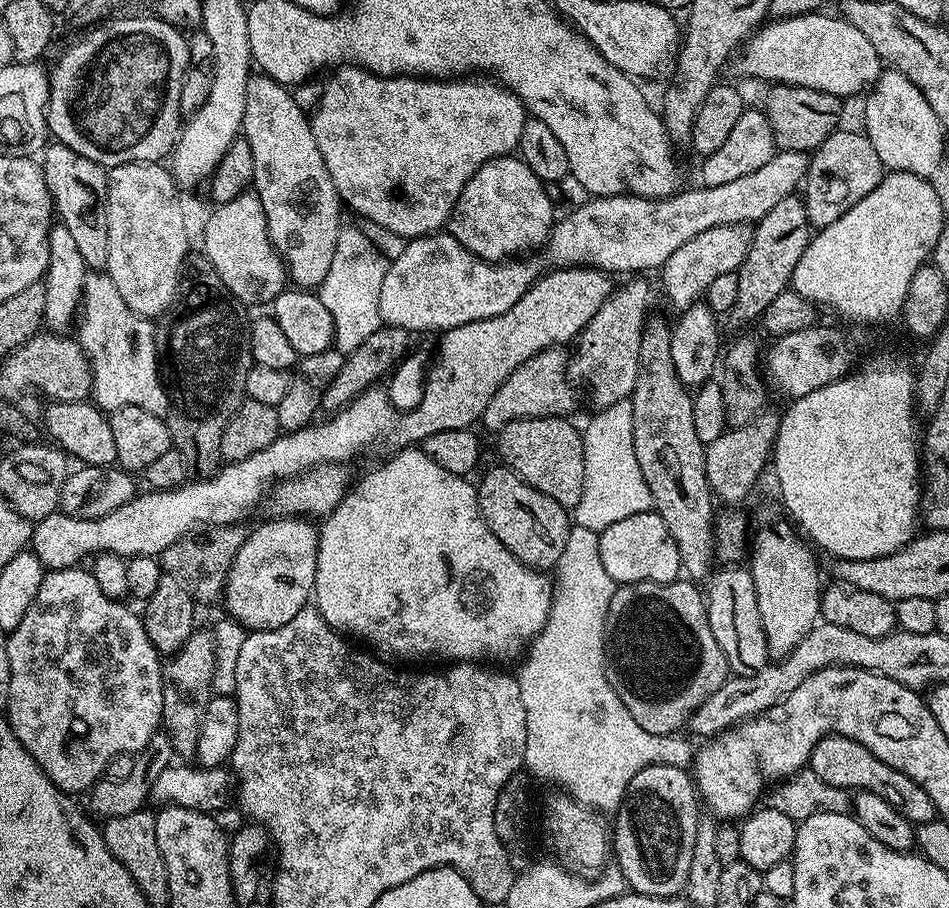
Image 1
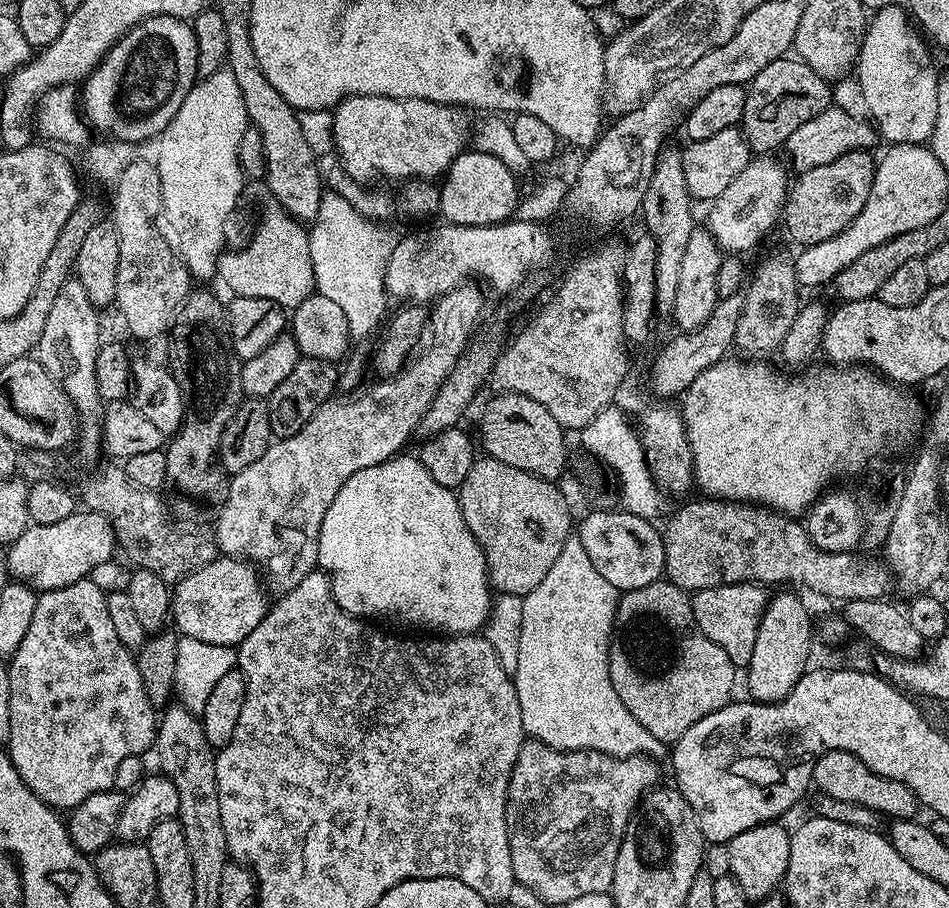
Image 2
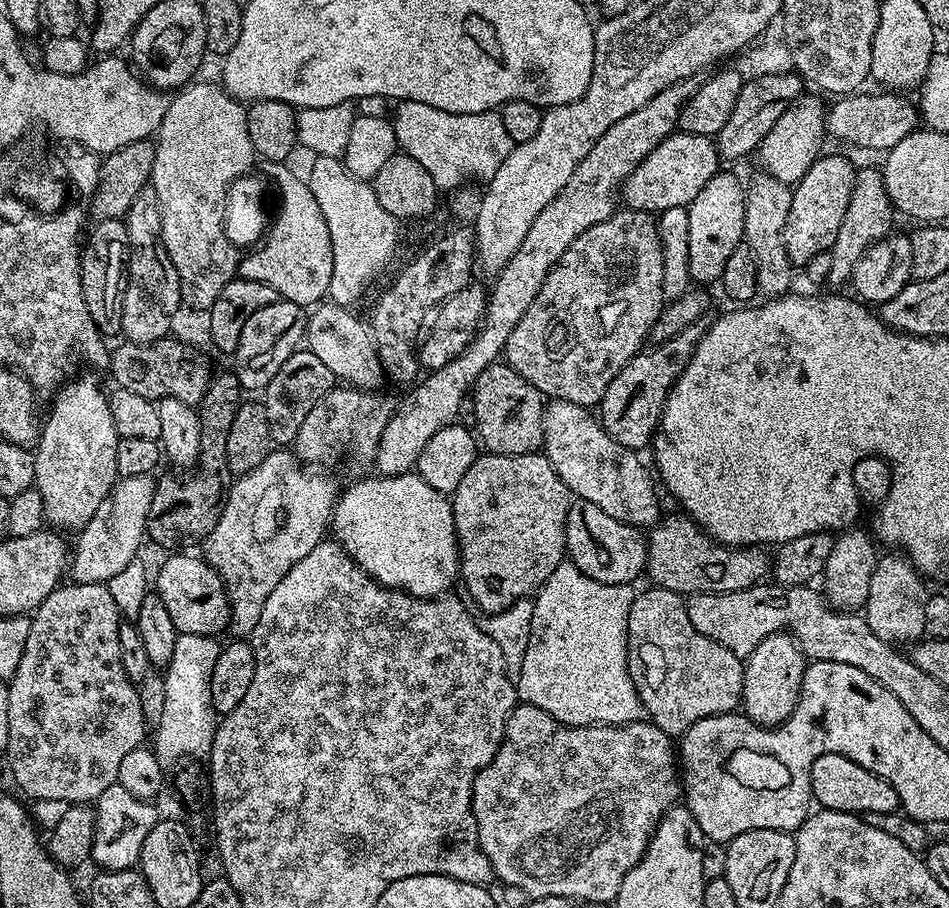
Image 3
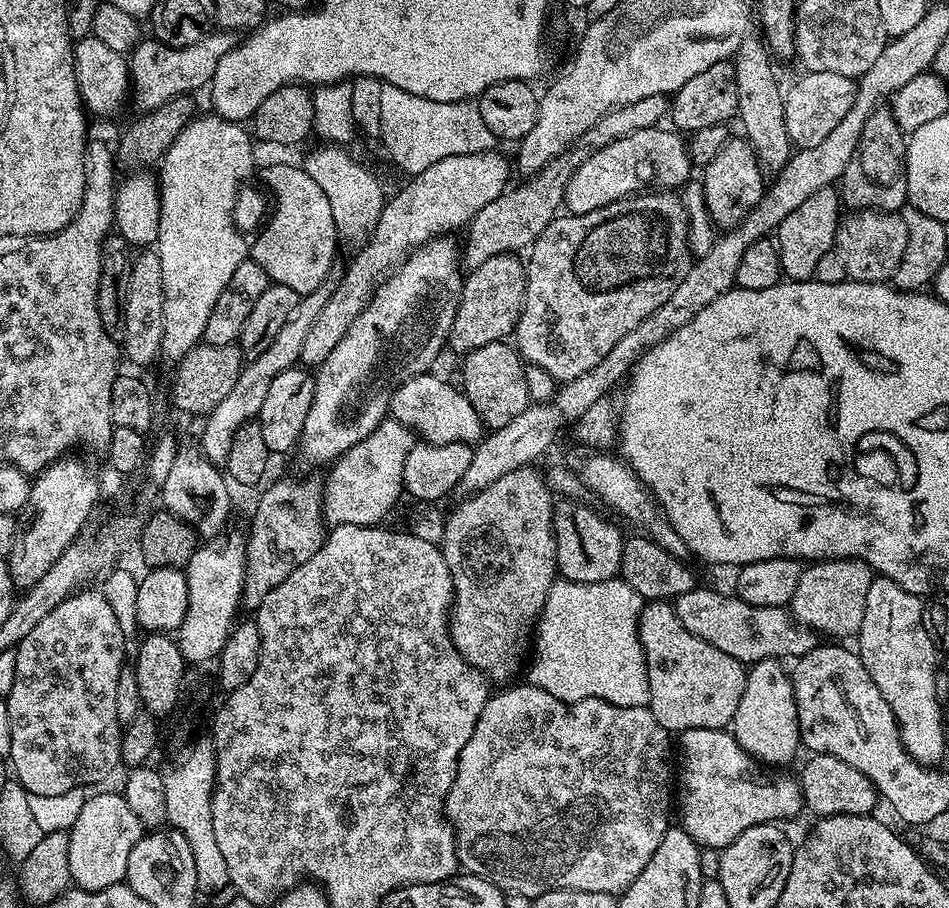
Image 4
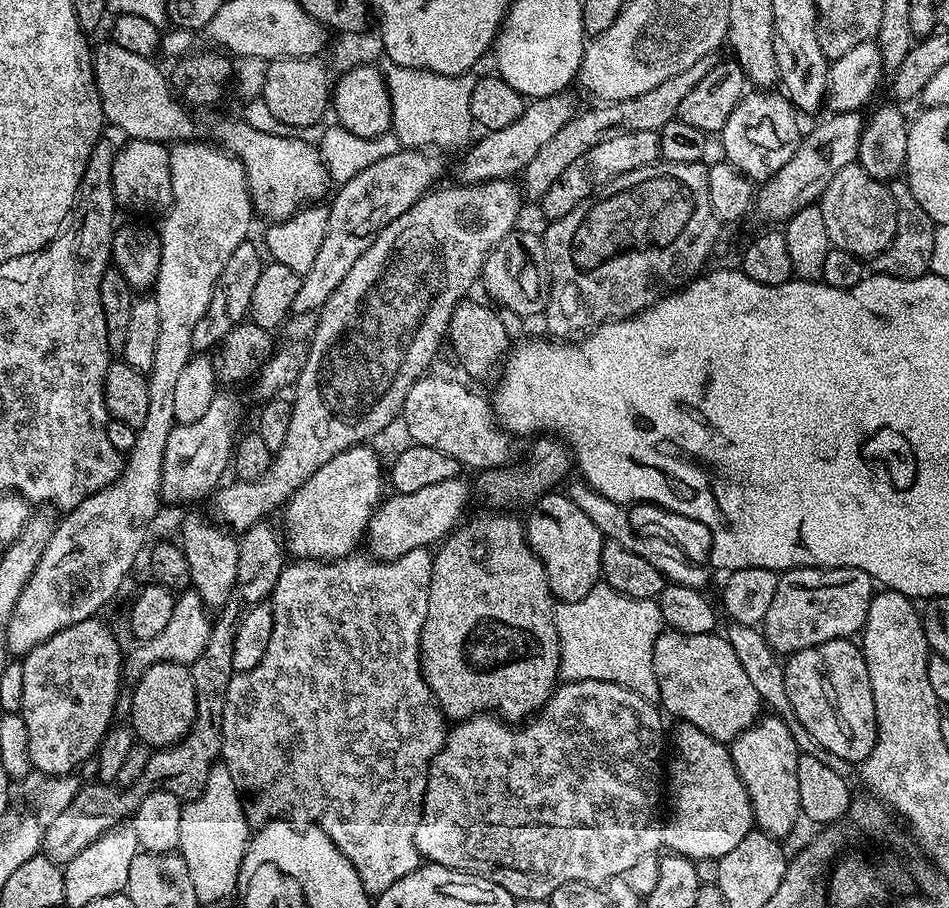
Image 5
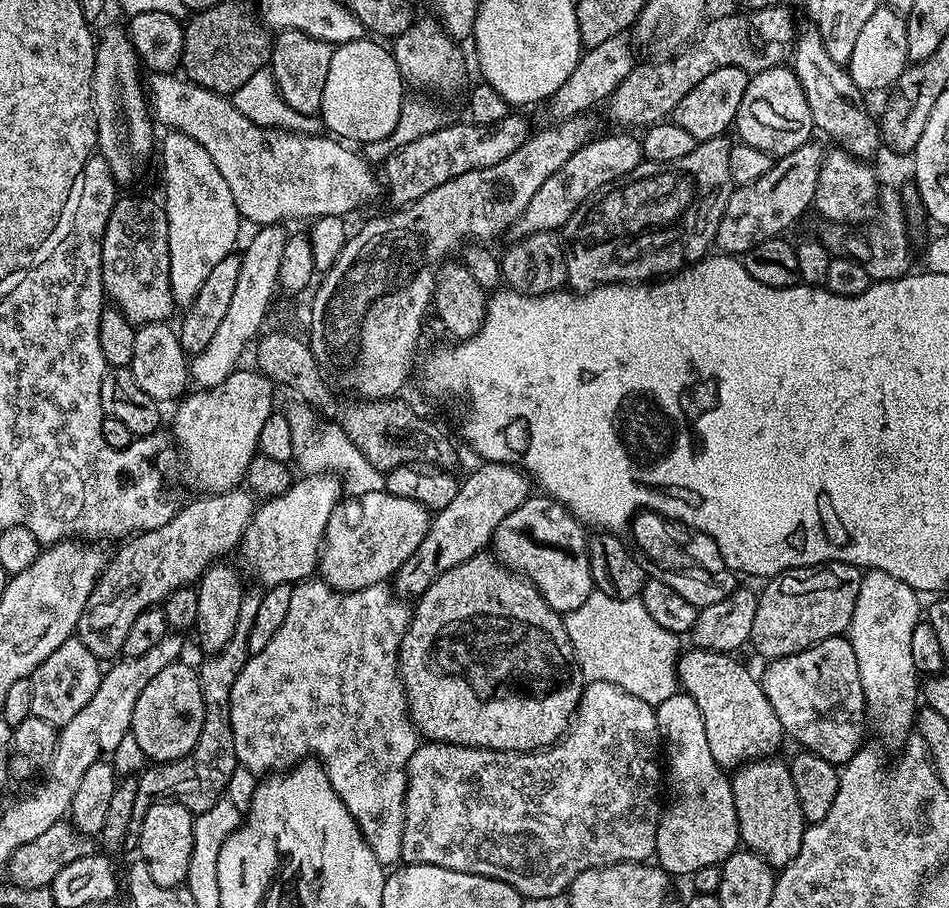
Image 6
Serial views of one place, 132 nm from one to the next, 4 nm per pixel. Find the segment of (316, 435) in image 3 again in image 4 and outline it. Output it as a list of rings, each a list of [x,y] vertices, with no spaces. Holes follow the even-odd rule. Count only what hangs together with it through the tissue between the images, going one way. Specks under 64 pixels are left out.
[[[276,480],[260,496],[252,525],[246,531],[244,553],[244,598],[243,607],[249,610],[260,604],[281,584],[299,564],[314,558],[326,535],[324,518],[324,490],[321,481]]]

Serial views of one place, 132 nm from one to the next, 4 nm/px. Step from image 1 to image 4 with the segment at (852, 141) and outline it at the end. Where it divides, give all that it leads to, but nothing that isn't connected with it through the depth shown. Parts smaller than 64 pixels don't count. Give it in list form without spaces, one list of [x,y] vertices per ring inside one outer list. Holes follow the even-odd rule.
[[[835,187],[818,190],[806,198],[798,210],[782,218],[774,233],[774,243],[780,252],[780,271],[788,280],[810,280],[815,277],[819,260],[833,251],[841,219],[841,193]]]

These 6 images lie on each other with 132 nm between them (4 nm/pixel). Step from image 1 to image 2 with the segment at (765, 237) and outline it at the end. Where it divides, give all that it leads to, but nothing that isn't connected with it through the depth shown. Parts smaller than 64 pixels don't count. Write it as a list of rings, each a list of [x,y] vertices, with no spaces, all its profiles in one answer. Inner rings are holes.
[[[743,291],[732,296],[721,296],[714,306],[714,314],[698,326],[698,330],[676,334],[676,337],[657,354],[652,360],[652,388],[660,398],[680,398],[684,391],[710,366],[725,359],[733,351],[738,330],[738,318],[742,318]],[[729,351],[729,352],[728,352]],[[676,396],[676,397],[672,397]]]

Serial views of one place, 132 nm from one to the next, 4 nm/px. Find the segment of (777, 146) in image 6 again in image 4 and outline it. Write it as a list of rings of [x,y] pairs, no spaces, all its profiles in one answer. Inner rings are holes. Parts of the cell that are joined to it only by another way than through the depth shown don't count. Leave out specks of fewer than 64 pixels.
[[[729,138],[718,150],[714,157],[714,162],[703,165],[702,183],[706,194],[706,206],[713,224],[717,229],[727,230],[736,228],[758,206],[758,202],[766,191],[765,169],[762,167],[760,159],[756,157],[756,152],[747,139]]]

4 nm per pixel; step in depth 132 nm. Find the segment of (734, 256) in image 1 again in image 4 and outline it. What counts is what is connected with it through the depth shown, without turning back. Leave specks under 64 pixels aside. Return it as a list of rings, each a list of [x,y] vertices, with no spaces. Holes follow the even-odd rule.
[[[805,71],[804,77],[784,92],[784,117],[788,138],[797,149],[818,146],[842,118],[846,110],[854,106],[857,81],[846,74],[826,74],[825,72]]]

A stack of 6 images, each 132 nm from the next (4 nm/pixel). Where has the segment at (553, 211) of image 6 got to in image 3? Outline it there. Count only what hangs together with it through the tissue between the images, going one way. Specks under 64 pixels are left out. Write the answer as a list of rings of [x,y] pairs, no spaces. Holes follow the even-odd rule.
[[[675,131],[666,137],[634,171],[626,177],[622,185],[622,200],[634,212],[659,214],[670,210],[670,206],[687,208],[694,198],[698,198],[702,186],[710,182],[721,171],[722,161],[716,152],[713,137],[692,136],[689,132]]]

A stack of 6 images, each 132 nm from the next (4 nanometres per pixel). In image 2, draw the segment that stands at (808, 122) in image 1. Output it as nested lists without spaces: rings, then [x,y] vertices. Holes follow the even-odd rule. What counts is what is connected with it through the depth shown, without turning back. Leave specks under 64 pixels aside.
[[[788,59],[770,62],[770,66],[766,66],[766,70],[762,70],[762,74],[758,74],[747,85],[742,131],[753,153],[772,154],[775,148],[783,149],[798,126],[810,122],[810,118],[822,114],[822,110],[833,103],[832,92],[828,89],[831,88],[829,81],[810,70],[803,60]]]

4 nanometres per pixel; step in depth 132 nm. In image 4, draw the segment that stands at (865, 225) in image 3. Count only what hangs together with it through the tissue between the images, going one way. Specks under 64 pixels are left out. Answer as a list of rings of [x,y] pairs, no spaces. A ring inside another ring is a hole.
[[[881,106],[867,119],[858,145],[840,179],[843,205],[850,210],[901,211],[907,203],[908,184],[904,180],[907,139],[894,122],[891,109]]]

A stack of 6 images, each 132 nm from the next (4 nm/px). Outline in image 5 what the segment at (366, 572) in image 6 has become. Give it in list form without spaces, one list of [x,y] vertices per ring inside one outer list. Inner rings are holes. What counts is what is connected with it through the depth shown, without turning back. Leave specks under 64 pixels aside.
[[[457,478],[414,490],[414,494],[392,494],[387,500],[388,497],[372,513],[366,545],[375,559],[389,561],[410,554],[410,550],[428,548],[432,543],[443,541],[457,527],[459,516],[468,504],[468,484],[464,478]]]

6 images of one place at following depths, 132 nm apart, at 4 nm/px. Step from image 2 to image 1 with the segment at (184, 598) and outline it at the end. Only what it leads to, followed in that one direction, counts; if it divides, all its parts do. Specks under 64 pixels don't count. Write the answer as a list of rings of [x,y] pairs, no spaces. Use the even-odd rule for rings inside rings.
[[[298,516],[271,518],[245,535],[242,546],[228,571],[228,581],[224,583],[222,605],[229,617],[241,627],[254,632],[269,632],[278,626],[286,626],[298,610],[302,610],[313,599],[316,586],[316,563],[318,562],[318,542],[320,534],[311,519]]]

